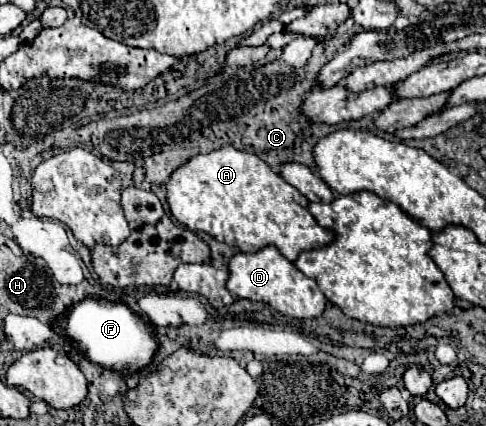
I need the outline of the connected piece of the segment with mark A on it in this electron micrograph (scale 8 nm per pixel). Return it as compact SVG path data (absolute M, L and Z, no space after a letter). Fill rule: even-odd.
M231 145L225 149L211 151L207 155L197 155L181 165L167 183L167 201L173 217L191 231L203 231L213 235L243 253L255 253L267 245L277 247L289 261L295 261L303 251L319 249L335 239L335 233L321 227L309 213L309 199L301 195L293 185L289 185L281 175L277 175L263 159L255 153L237 151Z

